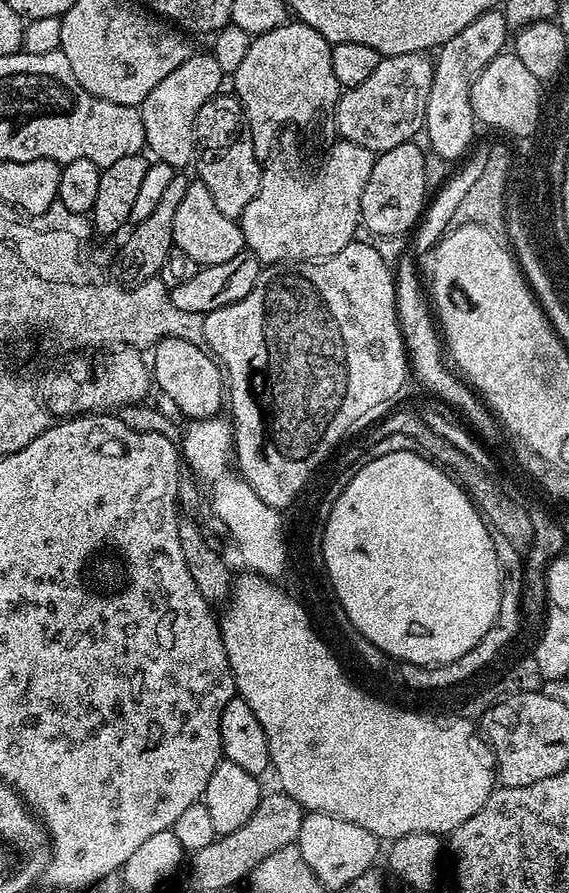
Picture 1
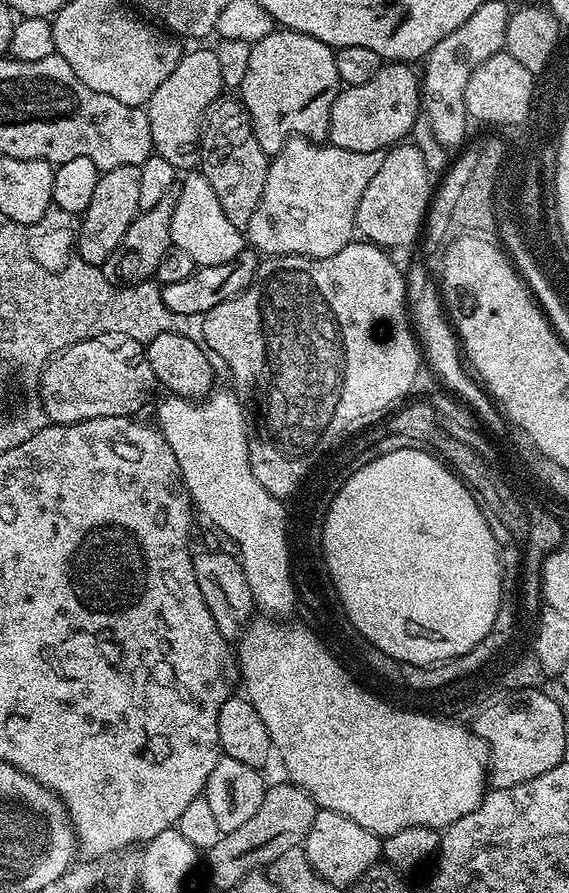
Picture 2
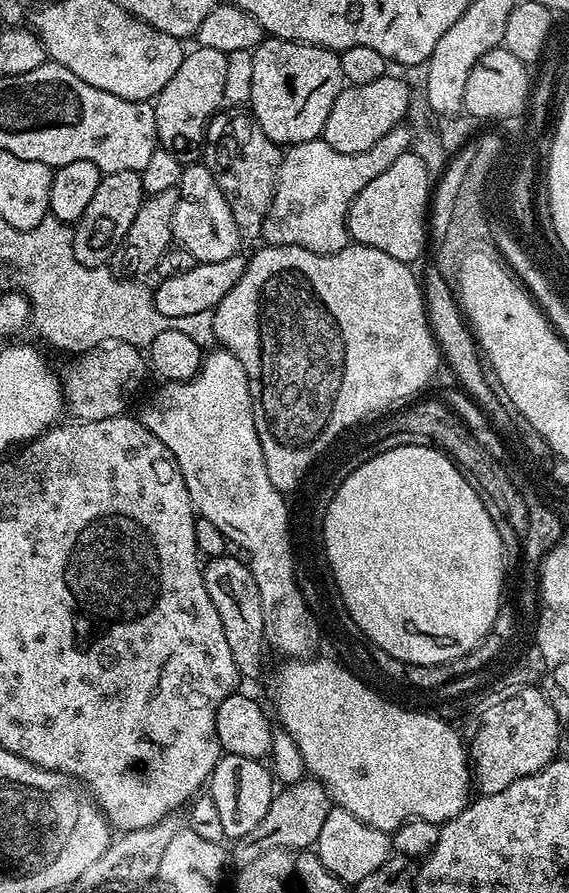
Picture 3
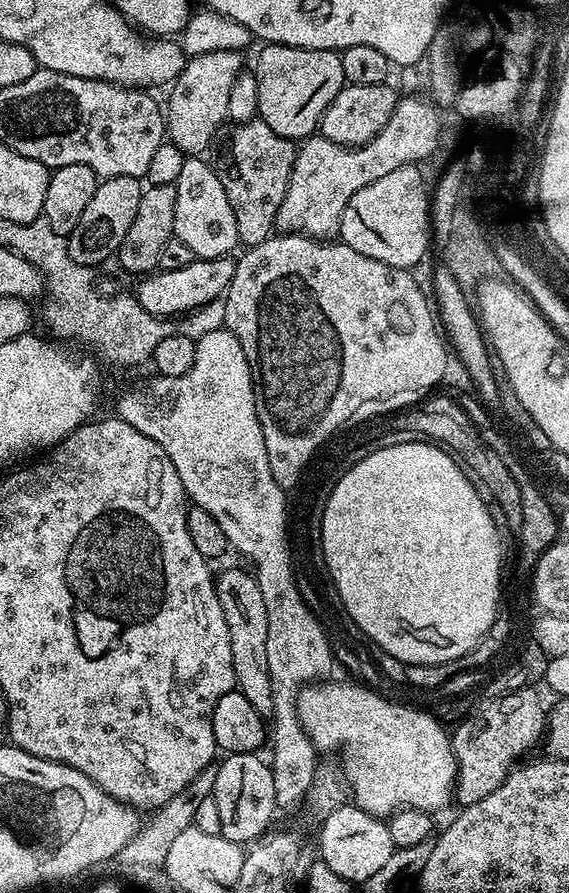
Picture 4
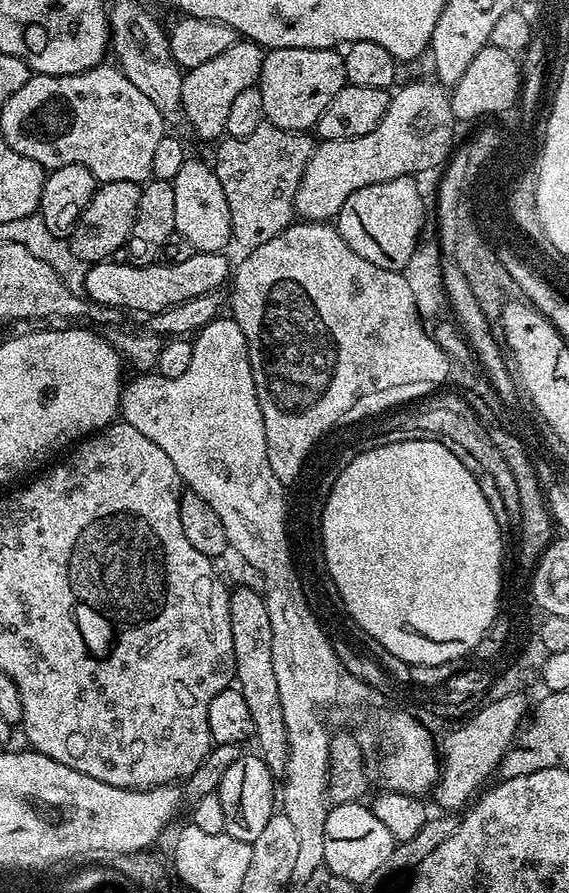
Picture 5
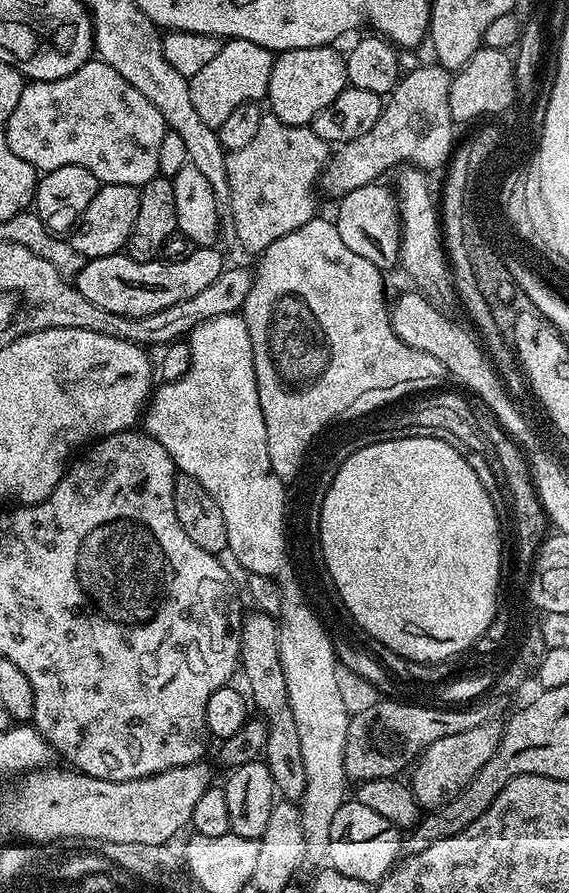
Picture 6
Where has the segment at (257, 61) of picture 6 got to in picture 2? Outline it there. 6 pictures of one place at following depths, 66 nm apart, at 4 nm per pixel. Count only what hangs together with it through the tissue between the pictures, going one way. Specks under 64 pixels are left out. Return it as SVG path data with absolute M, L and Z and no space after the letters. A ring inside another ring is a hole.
M196 46L193 52L185 51L178 66L150 94L146 111L150 118L150 138L155 155L166 158L170 166L178 170L192 170L200 162L200 134L204 115L210 102L221 99L225 91L222 82L222 69L218 67L218 58L211 47Z

